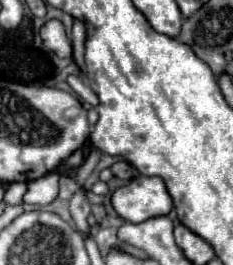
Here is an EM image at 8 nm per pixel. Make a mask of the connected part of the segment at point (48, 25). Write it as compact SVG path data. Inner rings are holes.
M47 20L41 26L39 34L41 34L43 44L51 52L55 52L55 56L59 56L59 58L71 58L71 42L67 40L63 24L59 20Z

